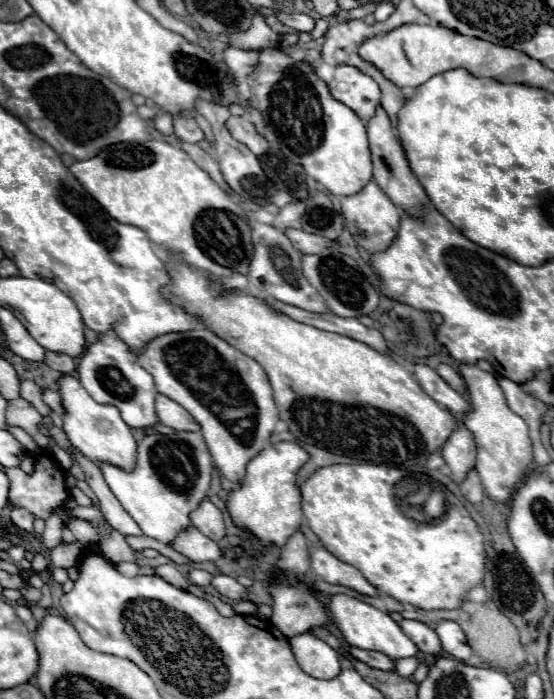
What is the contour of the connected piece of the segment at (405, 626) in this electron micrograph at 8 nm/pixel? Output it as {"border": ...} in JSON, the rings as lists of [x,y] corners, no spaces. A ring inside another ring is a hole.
{"border":[[[404,619],[400,623],[402,631],[416,643],[416,647],[426,653],[426,655],[440,655],[442,653],[442,643],[436,635],[436,631],[432,631],[428,625],[420,623],[420,621],[408,621]]]}

